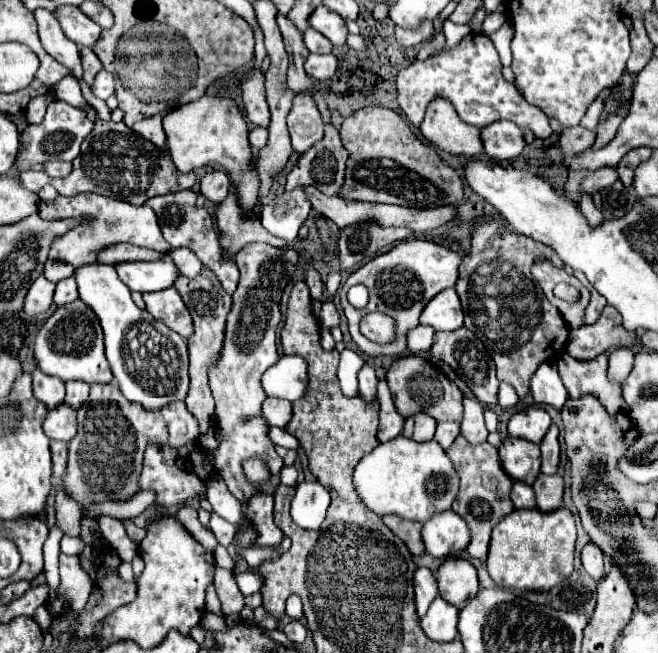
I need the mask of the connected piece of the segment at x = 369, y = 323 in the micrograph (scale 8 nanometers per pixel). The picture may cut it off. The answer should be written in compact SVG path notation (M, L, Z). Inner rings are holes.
M380 312L366 314L362 318L360 332L372 342L380 342L380 344L392 342L394 340L394 320L390 320L390 316L380 314Z

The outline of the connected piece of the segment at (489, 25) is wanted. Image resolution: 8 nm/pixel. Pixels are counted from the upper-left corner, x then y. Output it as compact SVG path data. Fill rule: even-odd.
M486 14L484 22L482 22L482 32L484 34L492 34L502 26L502 22L504 22L502 14Z

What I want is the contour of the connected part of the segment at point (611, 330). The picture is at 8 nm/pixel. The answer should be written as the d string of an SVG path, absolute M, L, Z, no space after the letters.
M606 306L594 324L570 332L568 354L578 360L588 360L616 348L632 348L634 344L636 334L622 326L622 318L612 306Z

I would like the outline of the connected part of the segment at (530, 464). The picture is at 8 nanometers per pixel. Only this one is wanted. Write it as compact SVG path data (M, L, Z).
M510 436L500 446L500 460L512 480L534 484L540 472L540 446Z

